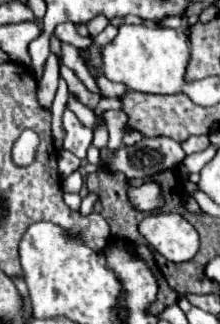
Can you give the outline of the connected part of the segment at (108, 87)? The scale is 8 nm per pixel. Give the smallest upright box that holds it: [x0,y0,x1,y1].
[95,75,127,98]

